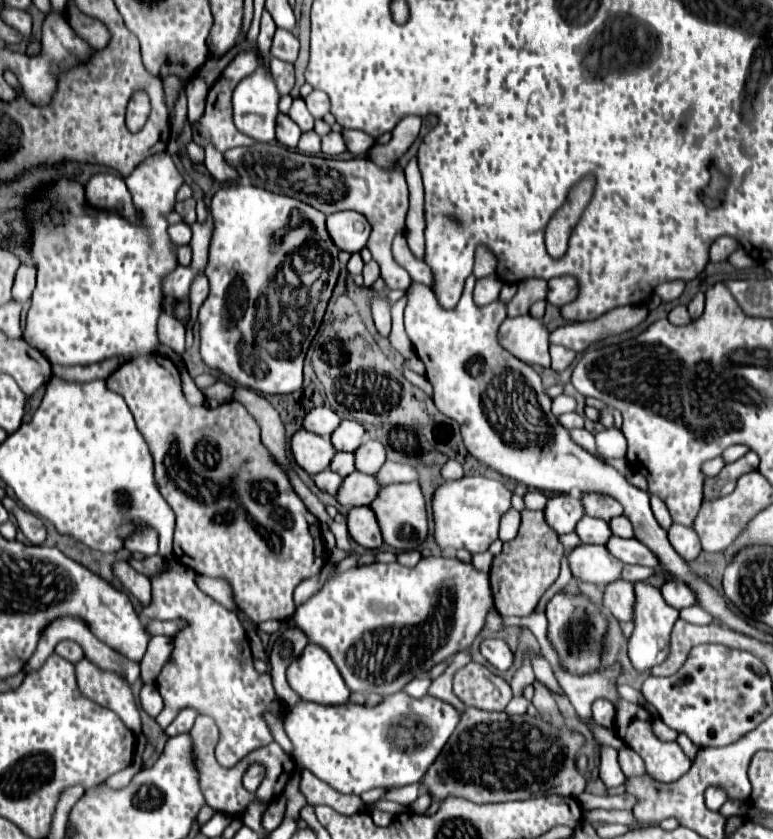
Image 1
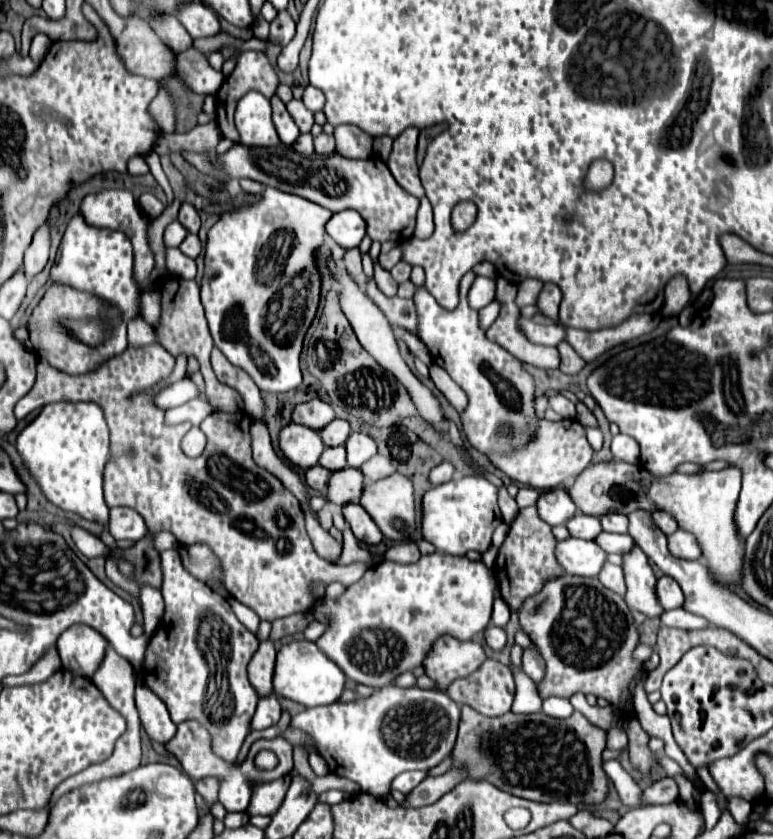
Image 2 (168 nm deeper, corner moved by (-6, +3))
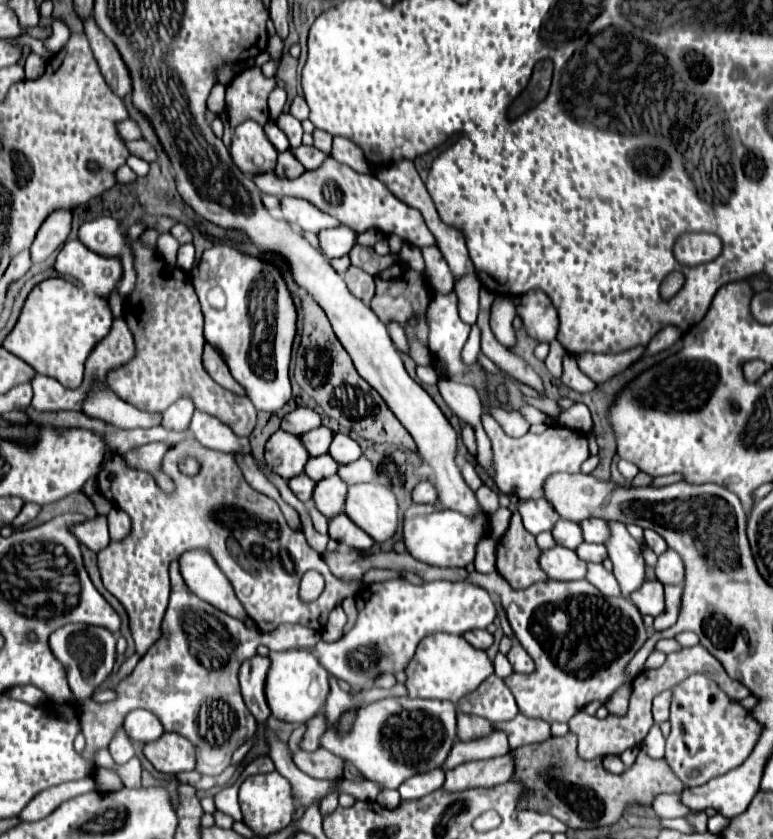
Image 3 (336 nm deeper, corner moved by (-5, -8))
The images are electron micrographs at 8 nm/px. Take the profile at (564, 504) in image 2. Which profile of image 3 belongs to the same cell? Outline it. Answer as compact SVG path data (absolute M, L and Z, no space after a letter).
M538 498L538 500L524 500L518 504L518 514L522 516L524 528L530 534L540 534L546 530L552 530L552 526L556 524L556 520L560 520L560 516L556 514L556 510L550 506L548 500Z

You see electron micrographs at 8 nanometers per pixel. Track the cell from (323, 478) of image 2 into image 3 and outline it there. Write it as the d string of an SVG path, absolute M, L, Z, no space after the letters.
M300 474L300 476L294 476L292 480L288 480L288 486L290 486L290 490L296 494L298 500L308 502L308 500L312 498L312 492L314 492L316 482L310 480L306 474Z

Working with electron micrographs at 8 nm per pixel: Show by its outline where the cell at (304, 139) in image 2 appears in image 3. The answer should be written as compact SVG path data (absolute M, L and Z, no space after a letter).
M286 150L282 154L278 154L278 166L274 168L278 176L288 176L288 178L296 178L304 172L304 166Z

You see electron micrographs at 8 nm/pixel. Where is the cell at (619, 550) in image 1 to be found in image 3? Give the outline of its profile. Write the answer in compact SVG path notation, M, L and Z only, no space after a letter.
M582 542L580 548L574 550L580 560L584 562L602 562L606 558L606 548L604 544L588 544L588 542Z

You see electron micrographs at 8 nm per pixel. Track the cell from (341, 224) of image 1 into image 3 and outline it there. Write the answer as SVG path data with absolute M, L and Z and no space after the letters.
M340 226L332 230L320 230L318 240L320 240L322 254L332 260L332 258L346 256L352 250L356 242L356 234L348 226Z

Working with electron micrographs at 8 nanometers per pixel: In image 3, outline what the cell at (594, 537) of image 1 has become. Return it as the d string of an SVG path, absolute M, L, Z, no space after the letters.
M558 520L556 528L552 528L552 536L554 536L558 546L572 548L572 550L578 548L578 544L584 540L582 530L578 528L578 524L572 524L568 520Z

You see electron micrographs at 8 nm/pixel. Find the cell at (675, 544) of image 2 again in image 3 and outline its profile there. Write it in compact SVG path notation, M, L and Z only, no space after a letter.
M666 550L658 556L656 562L656 578L662 584L682 584L684 582L684 564L682 558L674 550Z

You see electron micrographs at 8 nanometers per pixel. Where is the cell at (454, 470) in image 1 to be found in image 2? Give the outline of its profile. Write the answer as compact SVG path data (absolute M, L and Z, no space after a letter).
M443 461L441 465L437 465L437 467L429 473L429 481L431 481L433 485L441 485L441 483L453 479L453 475L455 475L455 467L453 467L449 461Z

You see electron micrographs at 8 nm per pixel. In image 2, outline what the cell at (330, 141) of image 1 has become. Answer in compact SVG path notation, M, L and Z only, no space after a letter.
M321 133L319 137L315 137L315 153L319 155L331 155L335 153L335 137Z

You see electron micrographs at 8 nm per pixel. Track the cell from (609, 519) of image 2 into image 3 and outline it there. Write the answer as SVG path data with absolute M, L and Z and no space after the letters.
M600 518L582 520L580 528L584 532L584 540L586 542L604 542L608 538L608 534L610 534L606 520L600 520Z

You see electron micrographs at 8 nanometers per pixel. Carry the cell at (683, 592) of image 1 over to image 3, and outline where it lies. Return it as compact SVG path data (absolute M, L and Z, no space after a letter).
M646 580L638 592L632 592L630 600L642 614L658 616L664 610L664 586L658 580Z

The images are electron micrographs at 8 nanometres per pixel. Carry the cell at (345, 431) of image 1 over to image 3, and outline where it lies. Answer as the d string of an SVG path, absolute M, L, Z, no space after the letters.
M322 426L322 428L314 428L312 432L306 432L304 436L300 436L300 440L304 440L304 448L308 448L310 456L320 456L320 454L328 452L332 436L334 436L334 432L328 430L326 426Z

